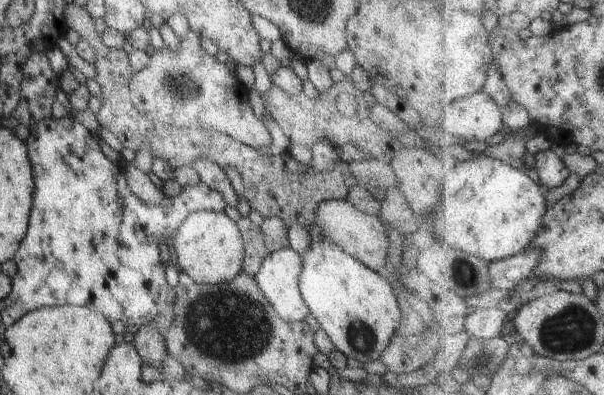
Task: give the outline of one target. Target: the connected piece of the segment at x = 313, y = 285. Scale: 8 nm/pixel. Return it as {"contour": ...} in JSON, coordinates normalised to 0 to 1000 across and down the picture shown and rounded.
{"contour":[[[520,570],[508,585],[513,628],[498,651],[493,724],[502,770],[555,884],[576,909],[601,922],[626,909],[661,820],[661,777],[647,722],[533,597]]]}

